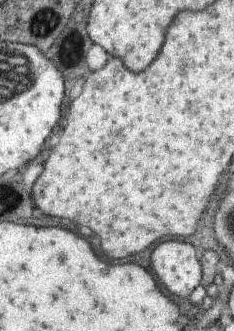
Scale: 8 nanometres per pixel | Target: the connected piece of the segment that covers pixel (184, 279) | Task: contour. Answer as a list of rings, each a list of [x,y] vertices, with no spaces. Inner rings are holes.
[[[164,240],[160,242],[150,254],[150,266],[158,282],[178,298],[188,298],[188,295],[198,284],[201,284],[201,264],[195,248],[187,242],[180,240]]]

